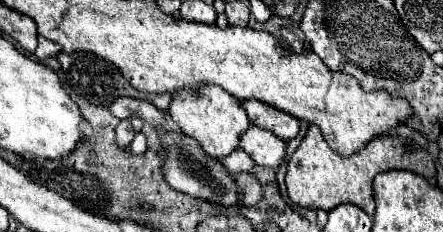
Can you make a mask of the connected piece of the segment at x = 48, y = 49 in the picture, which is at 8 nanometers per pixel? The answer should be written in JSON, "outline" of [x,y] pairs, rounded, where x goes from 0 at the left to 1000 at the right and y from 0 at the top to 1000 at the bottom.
{"outline":[[[90,155],[90,190],[86,190],[86,207],[81,207],[77,233],[81,233],[81,250],[99,259],[99,250],[108,250],[108,241],[126,241],[135,216],[140,216],[140,207],[135,207],[126,181]]]}

